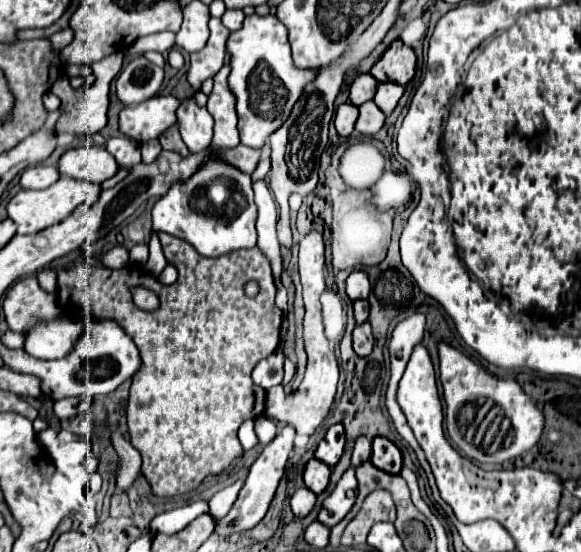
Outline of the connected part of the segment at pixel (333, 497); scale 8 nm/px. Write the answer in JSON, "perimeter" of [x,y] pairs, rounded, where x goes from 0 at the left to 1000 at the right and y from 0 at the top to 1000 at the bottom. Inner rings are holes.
{"perimeter":[[[601,848],[590,866],[580,873],[577,888],[559,902],[556,909],[556,920],[549,924],[549,935],[546,942],[563,953],[563,957],[573,957],[577,949],[583,949],[594,931],[604,924],[608,909],[611,909],[611,899],[614,899],[614,870],[611,870],[611,851]]]}

